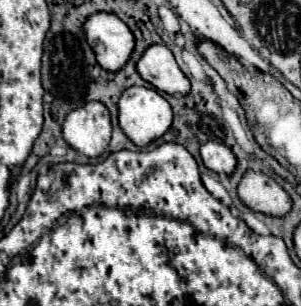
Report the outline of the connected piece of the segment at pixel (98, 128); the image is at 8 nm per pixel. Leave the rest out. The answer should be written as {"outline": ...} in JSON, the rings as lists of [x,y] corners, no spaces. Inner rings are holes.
{"outline":[[[99,102],[73,110],[63,122],[63,138],[83,156],[101,156],[111,140],[109,110]]]}

